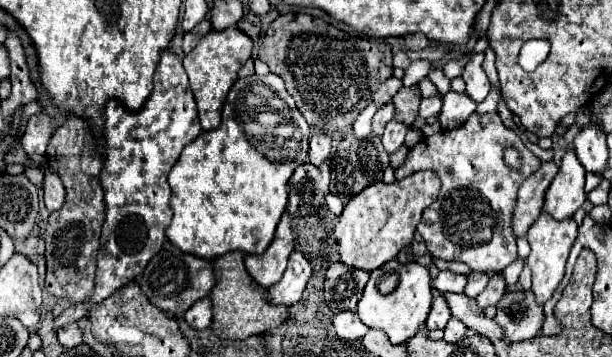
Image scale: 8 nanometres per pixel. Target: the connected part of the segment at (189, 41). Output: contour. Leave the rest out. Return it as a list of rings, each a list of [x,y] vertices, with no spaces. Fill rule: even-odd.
[[[203,20],[201,24],[197,24],[191,32],[185,32],[185,36],[183,36],[183,52],[185,54],[189,54],[195,46],[197,46],[197,42],[207,34],[207,32],[211,32],[211,22],[209,20]]]

